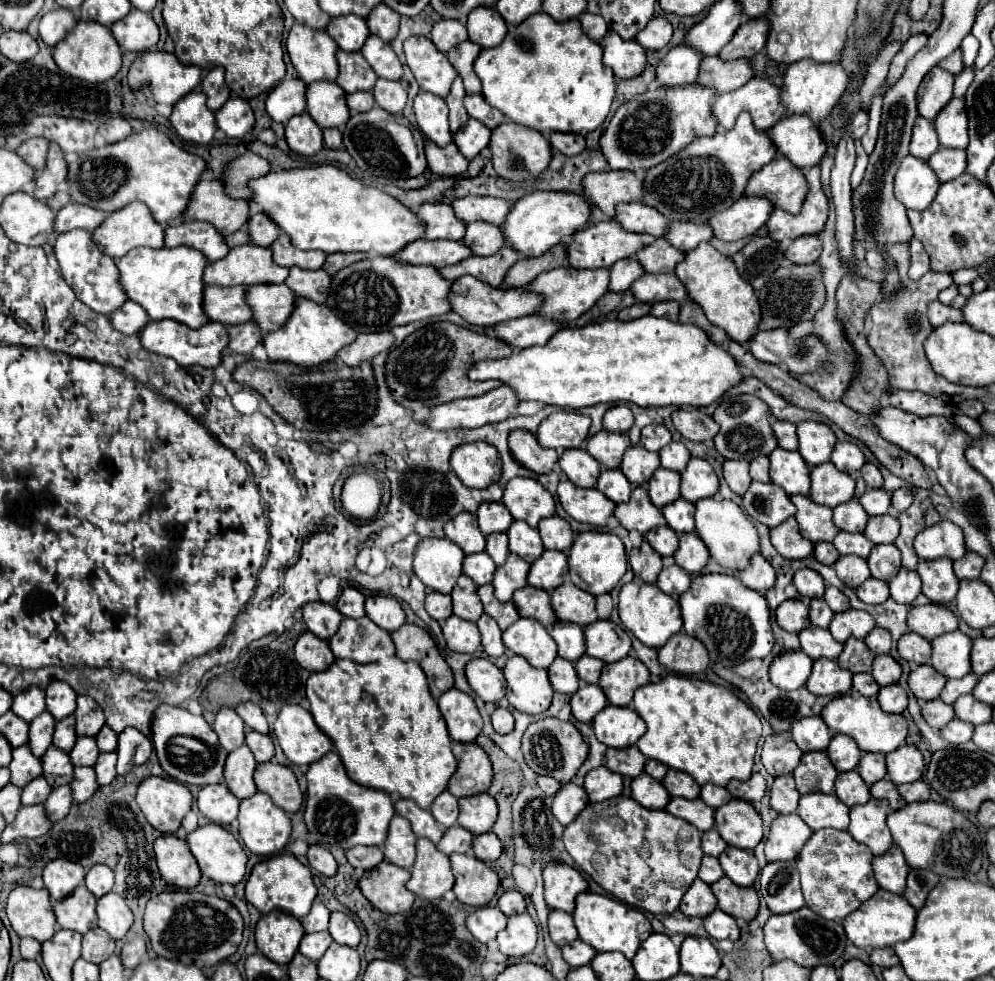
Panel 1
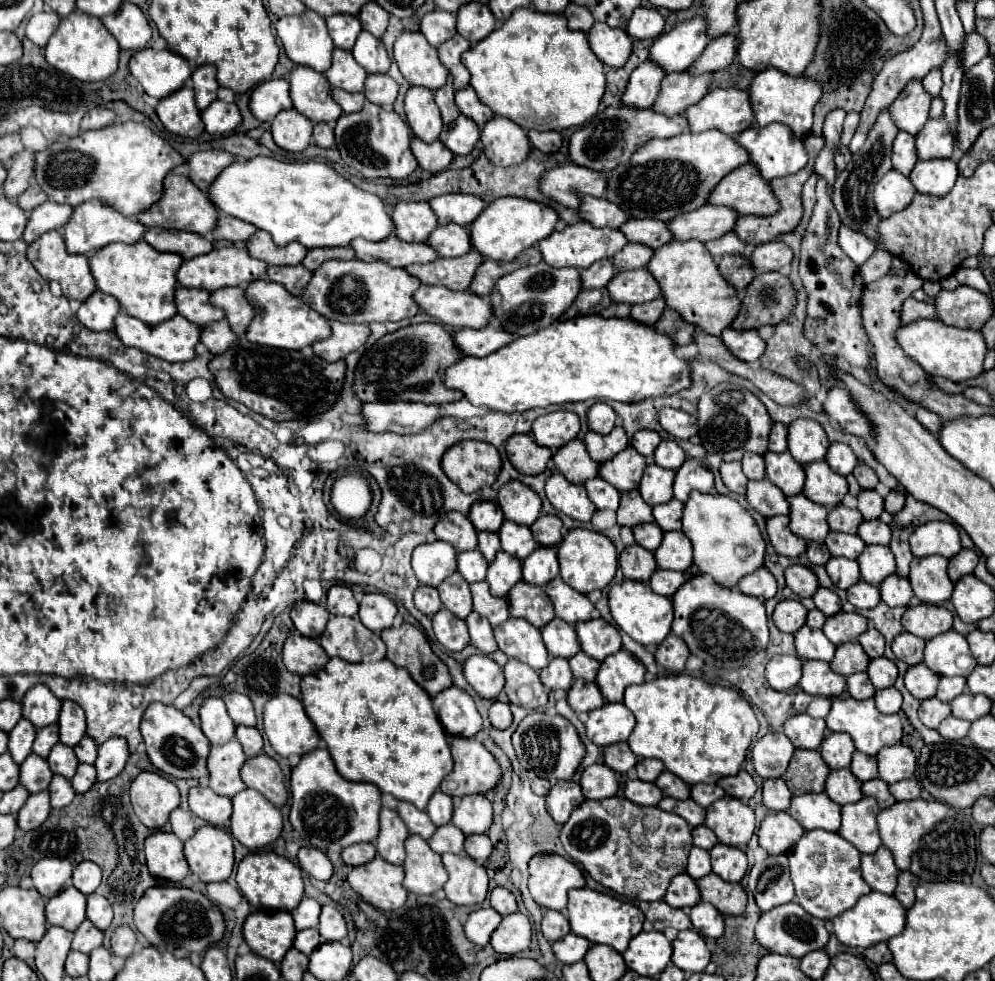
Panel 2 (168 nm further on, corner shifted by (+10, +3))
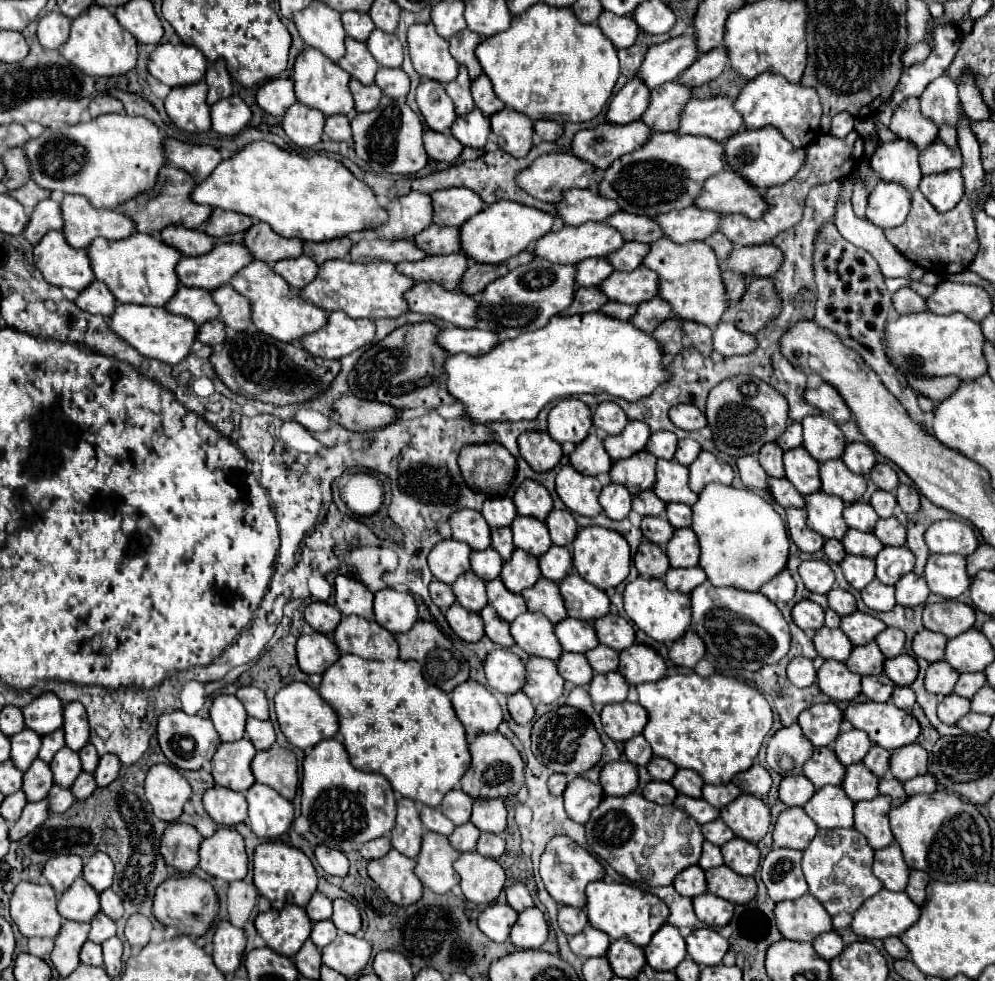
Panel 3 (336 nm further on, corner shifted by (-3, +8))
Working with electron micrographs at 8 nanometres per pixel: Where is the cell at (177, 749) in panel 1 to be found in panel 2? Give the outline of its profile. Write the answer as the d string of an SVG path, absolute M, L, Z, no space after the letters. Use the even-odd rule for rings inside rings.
M150 703L146 709L146 715L142 717L142 737L146 743L146 753L156 769L160 769L164 775L170 775L174 779L206 779L206 759L210 751L210 741L202 733L200 727L196 727L190 717L186 717L182 711L174 709L172 705L162 703Z

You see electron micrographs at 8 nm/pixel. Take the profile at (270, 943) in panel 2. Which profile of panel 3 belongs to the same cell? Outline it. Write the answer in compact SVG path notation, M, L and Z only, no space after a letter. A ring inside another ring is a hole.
M287 904L281 910L259 912L255 928L271 950L291 958L309 938L313 924L301 906Z

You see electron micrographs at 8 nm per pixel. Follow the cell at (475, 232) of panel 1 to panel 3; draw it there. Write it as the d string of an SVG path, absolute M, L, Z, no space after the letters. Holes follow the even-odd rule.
M431 224L421 234L415 236L415 244L423 248L429 256L461 252L459 250L459 228Z

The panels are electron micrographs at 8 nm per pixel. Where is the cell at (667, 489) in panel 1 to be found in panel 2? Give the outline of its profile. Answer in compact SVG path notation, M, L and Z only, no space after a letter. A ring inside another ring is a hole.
M648 465L644 469L644 477L640 481L638 491L642 493L644 501L654 505L668 503L672 495L672 481L674 481L674 471L658 467L658 465Z

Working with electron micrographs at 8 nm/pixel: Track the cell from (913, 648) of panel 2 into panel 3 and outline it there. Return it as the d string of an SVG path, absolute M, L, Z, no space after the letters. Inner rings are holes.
M925 628L919 634L915 634L911 648L917 658L925 658L927 662L935 662L935 660L943 660L945 642L947 642L947 638L943 634L931 632Z

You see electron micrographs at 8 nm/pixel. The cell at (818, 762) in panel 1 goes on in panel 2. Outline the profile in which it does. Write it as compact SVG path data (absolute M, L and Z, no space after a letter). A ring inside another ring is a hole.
M798 749L792 755L784 781L790 787L792 795L822 793L828 773L830 773L830 769L826 767L826 763L822 761L818 751Z

